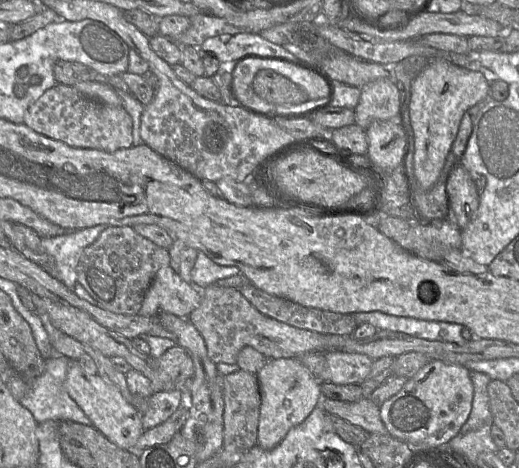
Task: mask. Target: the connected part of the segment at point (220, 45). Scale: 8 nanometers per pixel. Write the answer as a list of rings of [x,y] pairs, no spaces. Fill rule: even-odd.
[[[239,33],[236,35],[223,34],[220,36],[207,38],[201,45],[202,50],[212,53],[221,62],[218,74],[222,77],[225,84],[232,90],[233,71],[240,60],[250,55],[257,55],[268,58],[279,58],[289,60],[298,64],[299,61],[292,53],[283,47],[264,39],[257,33]]]

